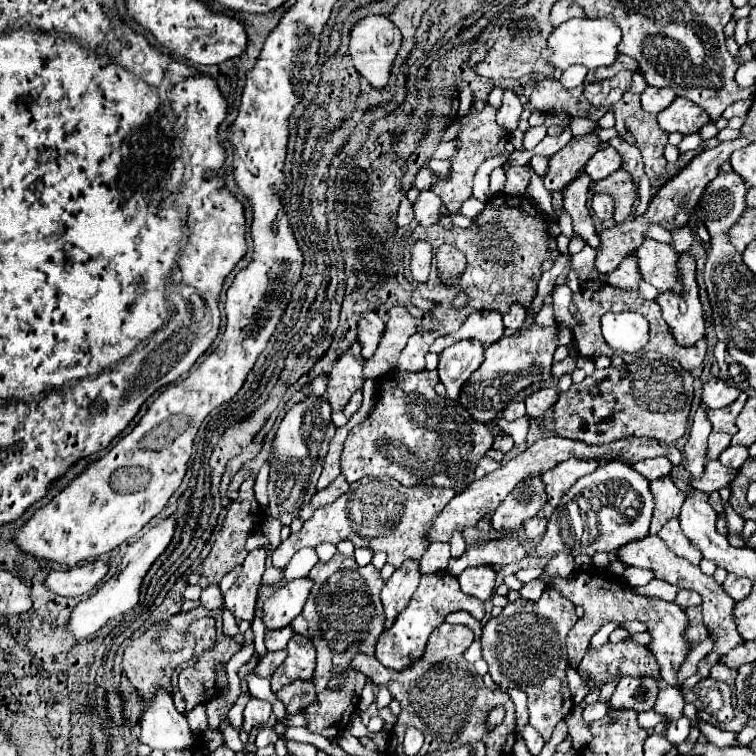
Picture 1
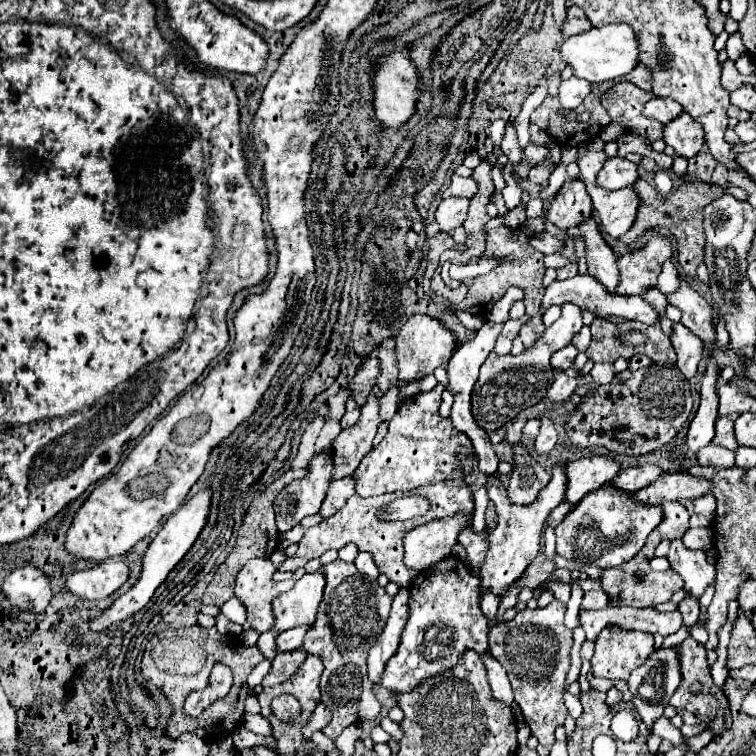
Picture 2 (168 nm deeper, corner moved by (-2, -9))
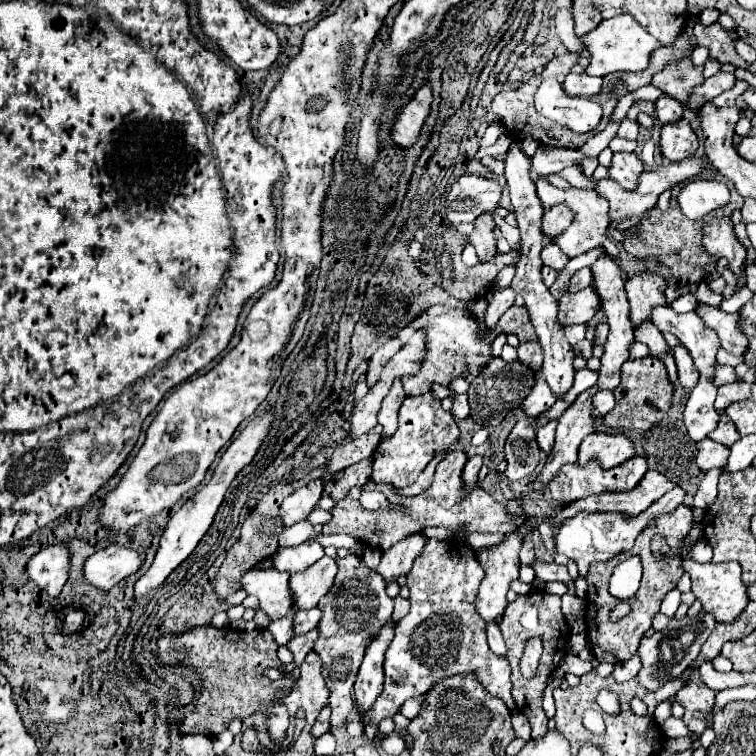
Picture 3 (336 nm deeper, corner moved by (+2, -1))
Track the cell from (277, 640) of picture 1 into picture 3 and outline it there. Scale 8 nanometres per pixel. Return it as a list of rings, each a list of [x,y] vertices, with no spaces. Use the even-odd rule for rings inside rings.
[[[317,608],[295,612],[295,616],[293,616],[293,634],[295,636],[301,636],[301,634],[313,630],[317,626],[319,618],[321,618],[321,614],[319,614]]]

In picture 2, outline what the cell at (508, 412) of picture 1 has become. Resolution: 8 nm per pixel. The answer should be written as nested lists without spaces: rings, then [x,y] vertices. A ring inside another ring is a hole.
[[[517,419],[507,432],[507,442],[511,444],[513,454],[513,470],[507,484],[507,494],[515,504],[531,504],[537,498],[539,490],[549,482],[549,472],[531,456],[531,452],[521,442],[525,422],[526,419]]]

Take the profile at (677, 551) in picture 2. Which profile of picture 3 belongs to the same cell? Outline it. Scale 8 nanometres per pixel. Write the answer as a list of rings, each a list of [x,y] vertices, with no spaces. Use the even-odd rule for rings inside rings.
[[[683,556],[681,566],[691,576],[691,592],[695,594],[697,600],[701,600],[705,612],[713,614],[719,622],[733,622],[739,616],[739,612],[743,612],[749,598],[745,594],[747,586],[741,580],[741,566],[737,562],[723,562],[723,564],[705,562],[705,564],[699,564],[693,558]]]

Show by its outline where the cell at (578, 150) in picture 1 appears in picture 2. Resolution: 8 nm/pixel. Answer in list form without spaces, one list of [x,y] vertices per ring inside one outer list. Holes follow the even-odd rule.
[[[567,180],[555,202],[549,208],[547,218],[561,230],[579,226],[591,216],[591,200],[583,180]]]

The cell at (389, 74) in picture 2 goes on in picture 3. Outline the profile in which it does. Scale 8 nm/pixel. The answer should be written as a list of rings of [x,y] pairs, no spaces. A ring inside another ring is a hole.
[[[423,84],[415,96],[399,108],[395,120],[393,120],[393,126],[391,126],[391,138],[401,146],[401,148],[407,148],[411,146],[417,136],[419,136],[419,130],[429,114],[429,108],[431,108],[431,86],[429,84]]]

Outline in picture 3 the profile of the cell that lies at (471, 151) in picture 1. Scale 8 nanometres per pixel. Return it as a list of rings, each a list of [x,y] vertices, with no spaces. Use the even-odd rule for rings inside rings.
[[[483,212],[477,220],[475,220],[475,230],[469,236],[469,242],[475,246],[477,256],[481,260],[491,260],[495,254],[495,236],[493,236],[493,216],[489,212]]]

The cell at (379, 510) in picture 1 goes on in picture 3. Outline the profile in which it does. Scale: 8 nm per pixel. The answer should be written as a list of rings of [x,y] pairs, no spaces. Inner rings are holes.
[[[449,450],[447,456],[437,464],[437,472],[433,478],[431,488],[427,488],[425,492],[417,494],[417,496],[397,496],[395,492],[391,492],[387,488],[387,484],[377,484],[375,488],[379,492],[385,492],[387,498],[391,502],[403,504],[405,510],[401,512],[391,512],[391,510],[365,510],[359,504],[359,496],[361,496],[361,488],[353,488],[347,498],[339,500],[329,512],[331,512],[331,520],[327,524],[323,524],[323,534],[349,534],[353,536],[357,542],[377,548],[381,552],[385,552],[391,544],[395,544],[399,538],[405,538],[411,532],[417,530],[425,530],[427,526],[445,526],[451,532],[455,532],[455,538],[461,542],[467,542],[467,536],[473,532],[485,532],[485,534],[495,534],[495,532],[511,532],[513,528],[517,528],[519,524],[527,522],[531,518],[531,514],[523,512],[517,516],[507,514],[507,510],[503,510],[503,504],[495,502],[487,492],[483,492],[479,486],[473,486],[471,490],[463,488],[461,482],[461,472],[459,468],[463,468],[467,462],[467,456],[461,454],[461,450]]]

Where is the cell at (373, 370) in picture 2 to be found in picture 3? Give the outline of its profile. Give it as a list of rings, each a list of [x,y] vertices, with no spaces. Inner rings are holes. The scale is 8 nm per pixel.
[[[391,338],[387,340],[369,360],[369,368],[367,368],[367,384],[373,386],[373,382],[379,378],[379,372],[383,368],[383,364],[401,348],[401,342],[397,338]]]

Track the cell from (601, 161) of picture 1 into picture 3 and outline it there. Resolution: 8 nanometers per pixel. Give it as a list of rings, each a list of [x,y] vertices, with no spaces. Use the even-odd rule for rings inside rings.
[[[615,154],[607,170],[609,176],[617,180],[623,188],[635,188],[635,182],[643,172],[643,162],[637,158],[637,154]]]

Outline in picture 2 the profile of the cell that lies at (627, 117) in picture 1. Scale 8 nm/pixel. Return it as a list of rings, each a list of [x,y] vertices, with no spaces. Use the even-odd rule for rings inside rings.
[[[617,82],[613,84],[601,98],[601,104],[609,112],[611,118],[621,120],[627,132],[645,134],[649,142],[661,138],[663,124],[641,114],[647,100],[653,98],[653,92],[645,92],[631,82]]]

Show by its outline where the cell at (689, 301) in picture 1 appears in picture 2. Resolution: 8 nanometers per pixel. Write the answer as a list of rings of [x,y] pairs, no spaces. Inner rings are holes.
[[[675,324],[671,344],[677,354],[677,368],[685,374],[685,378],[693,378],[703,354],[703,340],[695,338],[695,334],[691,334],[691,330],[683,324]]]

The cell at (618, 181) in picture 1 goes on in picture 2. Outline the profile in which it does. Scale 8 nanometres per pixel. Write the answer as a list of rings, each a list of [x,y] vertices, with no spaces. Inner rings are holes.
[[[638,178],[633,186],[633,190],[643,198],[639,206],[639,214],[635,224],[627,234],[623,234],[619,240],[623,244],[633,244],[641,234],[645,234],[651,228],[669,228],[673,238],[677,240],[677,252],[679,260],[677,264],[681,266],[683,274],[689,278],[695,278],[697,266],[703,262],[703,248],[705,248],[705,234],[703,234],[703,208],[713,202],[715,198],[721,198],[725,194],[725,188],[717,184],[707,184],[695,178],[689,178],[685,184],[681,184],[669,198],[663,198],[659,192],[647,181]]]

